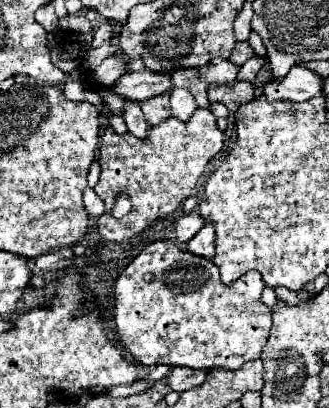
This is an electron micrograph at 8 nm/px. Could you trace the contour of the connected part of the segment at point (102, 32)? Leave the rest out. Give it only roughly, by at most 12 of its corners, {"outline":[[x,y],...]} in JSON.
{"outline":[[101,23],[93,31],[91,47],[99,47],[113,37],[109,23]]}

